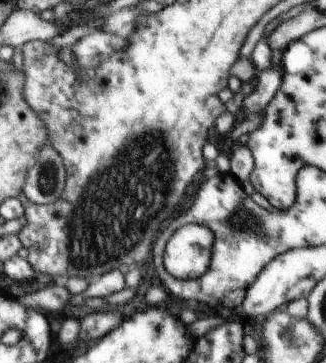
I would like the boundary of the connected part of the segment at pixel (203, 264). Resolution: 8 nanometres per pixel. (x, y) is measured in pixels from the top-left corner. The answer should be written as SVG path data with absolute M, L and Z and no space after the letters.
M184 225L169 237L166 249L166 271L177 279L189 279L202 275L207 270L212 232L201 225Z

